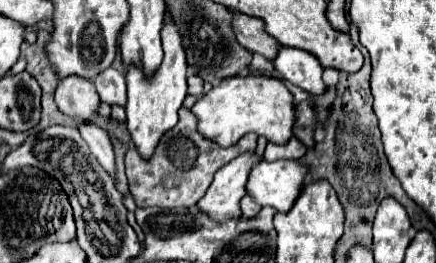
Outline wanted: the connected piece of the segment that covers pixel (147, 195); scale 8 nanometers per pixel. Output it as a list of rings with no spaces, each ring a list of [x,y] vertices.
[[[180,107],[178,125],[174,129],[170,129],[168,133],[164,133],[164,137],[160,139],[150,161],[140,159],[140,155],[134,151],[134,143],[132,143],[130,135],[126,133],[124,125],[116,125],[110,121],[106,127],[106,133],[110,137],[118,137],[120,141],[124,141],[128,145],[126,177],[128,177],[128,189],[136,199],[136,207],[154,207],[154,205],[156,207],[192,207],[204,197],[206,189],[210,187],[210,183],[214,179],[214,173],[220,167],[224,167],[232,159],[236,159],[240,153],[256,149],[254,133],[246,133],[232,147],[226,147],[226,149],[218,147],[218,143],[200,135],[198,119],[186,107]]]

